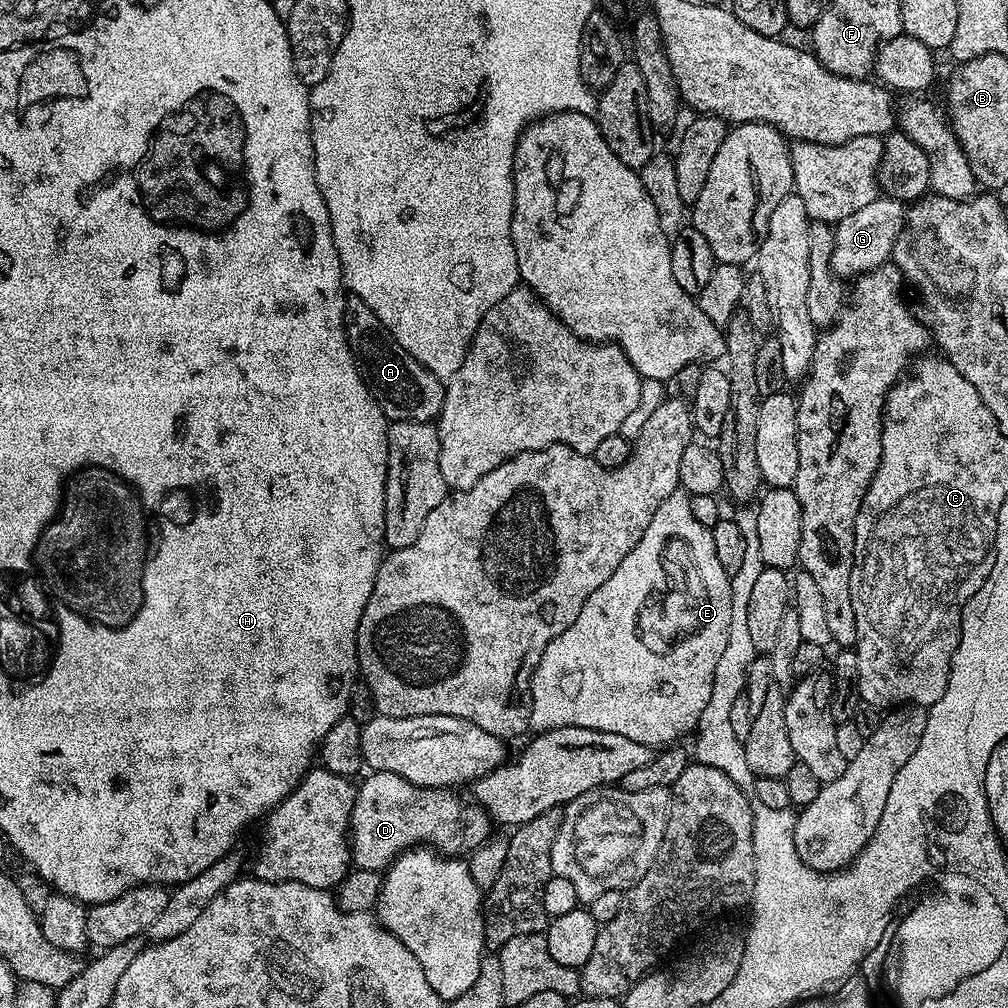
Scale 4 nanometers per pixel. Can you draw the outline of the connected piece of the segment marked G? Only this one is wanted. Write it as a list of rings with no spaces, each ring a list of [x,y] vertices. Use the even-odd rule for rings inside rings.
[[[880,194],[874,202],[842,218],[835,225],[835,254],[832,268],[836,275],[855,278],[880,265],[889,263],[896,239],[906,227],[906,204],[903,200],[893,200],[887,194]]]

